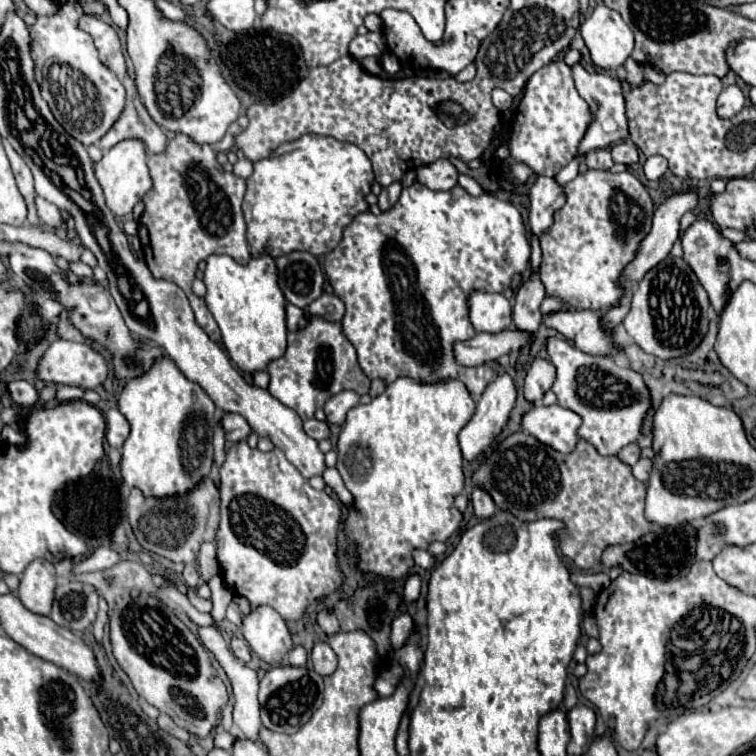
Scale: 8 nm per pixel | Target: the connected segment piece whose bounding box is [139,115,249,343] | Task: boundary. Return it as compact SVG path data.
M241 115L231 125L225 139L219 143L211 143L211 145L209 143L199 145L193 139L189 139L189 135L175 133L175 137L167 141L167 147L163 153L149 155L149 171L153 177L153 189L149 193L145 193L145 197L143 197L145 211L139 219L139 239L141 239L143 253L145 253L145 261L153 273L153 277L173 281L185 291L185 295L191 301L191 309L195 313L197 325L215 343L221 343L219 327L217 327L213 315L209 313L205 301L191 291L191 283L195 279L195 271L197 271L199 261L207 259L213 253L227 253L233 259L237 259L239 263L247 263L247 259L249 259L249 245L245 239L245 219L243 219L243 211L241 211L241 203L243 203L243 195L245 195L247 185L245 185L245 179L233 175L233 173L227 173L221 167L221 163L217 161L217 151L233 149L235 147L235 135L241 133L245 127L247 127L247 117Z

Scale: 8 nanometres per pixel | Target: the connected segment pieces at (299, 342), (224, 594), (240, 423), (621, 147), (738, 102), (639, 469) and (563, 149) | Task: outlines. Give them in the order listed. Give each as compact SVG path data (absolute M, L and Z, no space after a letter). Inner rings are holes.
M311 317L309 325L299 333L289 333L289 345L281 359L269 363L269 393L287 407L295 409L301 419L311 419L315 409L339 391L351 389L359 395L369 393L369 379L357 363L357 353L341 333L341 323L329 323L323 317Z
M221 577L211 579L211 581L209 581L209 587L211 587L211 601L213 601L213 611L211 611L211 615L213 615L213 619L219 623L219 621L225 619L225 609L227 609L227 605L229 605L229 601L233 599L233 595L231 595L231 591L227 589L227 585L223 583Z
M225 413L221 417L221 425L225 429L225 437L227 441L241 441L241 439L247 439L251 435L251 427L249 423L241 417L241 415L235 415L235 413Z
M621 141L611 149L613 161L615 163L625 163L625 165L633 165L639 159L639 151L631 141Z
M729 85L727 89L721 91L719 99L717 99L717 115L721 119L729 119L733 115L737 115L745 105L745 95L741 93L741 89L737 85Z
M639 459L639 461L633 465L633 475L635 475L639 481L647 481L649 475L651 475L651 459Z
M553 61L531 75L514 120L509 127L512 133L509 157L505 159L507 165L525 163L533 169L535 175L553 177L575 157L579 141L591 123L591 109L577 93L571 77L571 67L565 61Z

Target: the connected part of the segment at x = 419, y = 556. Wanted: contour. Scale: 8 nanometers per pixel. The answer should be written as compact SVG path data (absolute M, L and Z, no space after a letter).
M415 549L415 551L413 551L413 559L415 559L415 563L417 563L419 567L423 567L423 569L431 569L431 567L433 567L433 555L427 553L427 551L423 551L423 549Z

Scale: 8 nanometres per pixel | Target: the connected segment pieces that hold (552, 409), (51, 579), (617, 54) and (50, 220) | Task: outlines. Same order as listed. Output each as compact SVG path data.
M535 405L523 417L523 429L559 453L571 453L575 449L575 445L579 441L579 435L577 435L579 427L581 427L581 417L561 405L549 405L549 407Z
M35 559L27 565L21 575L19 599L31 611L39 615L49 615L55 591L55 567L49 561Z
M599 3L579 27L595 67L617 71L633 51L633 33L621 15Z
M35 197L35 205L37 205L39 219L41 219L43 223L47 223L49 227L61 227L61 225L65 225L65 221L63 221L61 211L59 211L57 205L47 203L47 201L41 199L41 197Z

